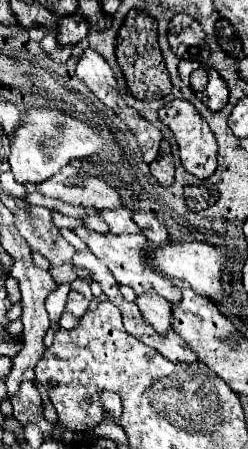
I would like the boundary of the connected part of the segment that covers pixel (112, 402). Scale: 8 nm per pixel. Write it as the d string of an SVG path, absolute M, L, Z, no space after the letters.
M100 391L100 403L104 403L104 411L108 411L110 419L114 423L120 423L120 411L122 411L120 397L114 391Z

